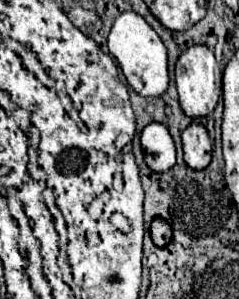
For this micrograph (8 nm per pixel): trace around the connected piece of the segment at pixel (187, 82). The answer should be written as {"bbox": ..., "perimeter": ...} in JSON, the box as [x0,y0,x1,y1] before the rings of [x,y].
{"bbox":[175,45,221,117],"perimeter":[[[191,45],[187,51],[183,51],[175,63],[175,83],[179,89],[179,103],[187,117],[205,117],[209,115],[217,99],[221,95],[221,87],[217,85],[217,77],[221,73],[221,65],[215,61],[215,55],[205,45]]]}

